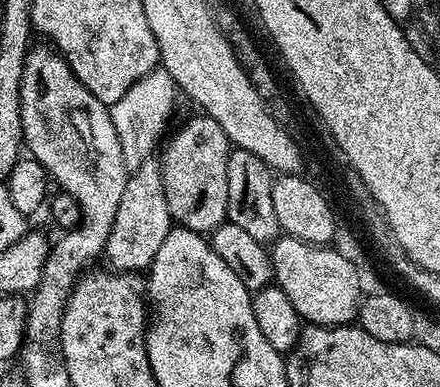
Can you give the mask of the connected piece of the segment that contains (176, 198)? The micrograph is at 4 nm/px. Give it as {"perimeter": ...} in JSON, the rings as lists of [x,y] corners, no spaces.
{"perimeter":[[[200,118],[191,120],[166,151],[163,182],[174,224],[183,226],[188,231],[211,233],[227,219],[231,144],[214,119]]]}

